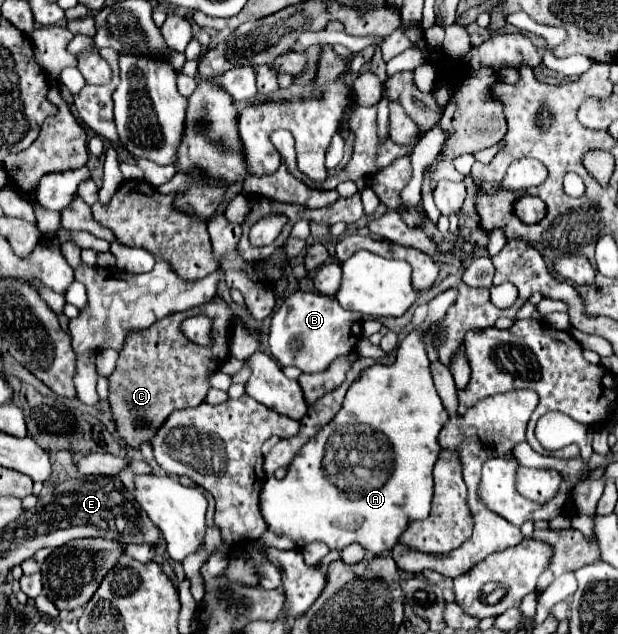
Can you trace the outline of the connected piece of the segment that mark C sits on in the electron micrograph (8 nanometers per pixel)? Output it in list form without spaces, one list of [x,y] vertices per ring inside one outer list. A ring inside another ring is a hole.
[[[214,296],[212,302],[170,314],[168,318],[154,322],[148,330],[140,330],[140,334],[128,334],[116,368],[108,376],[108,404],[116,430],[128,446],[138,450],[140,444],[150,444],[150,438],[156,436],[158,426],[166,422],[172,410],[190,408],[204,402],[210,389],[208,378],[218,372],[230,354],[230,338],[234,328],[232,316],[230,304],[220,296]],[[201,314],[212,318],[212,346],[196,346],[194,342],[188,342],[180,330],[180,322],[184,318]]]

